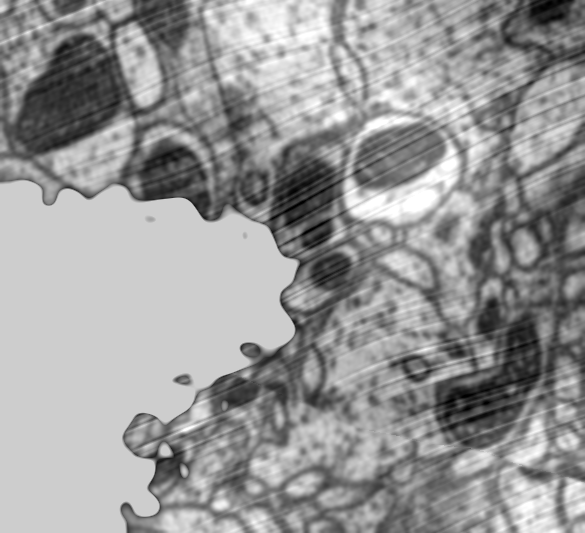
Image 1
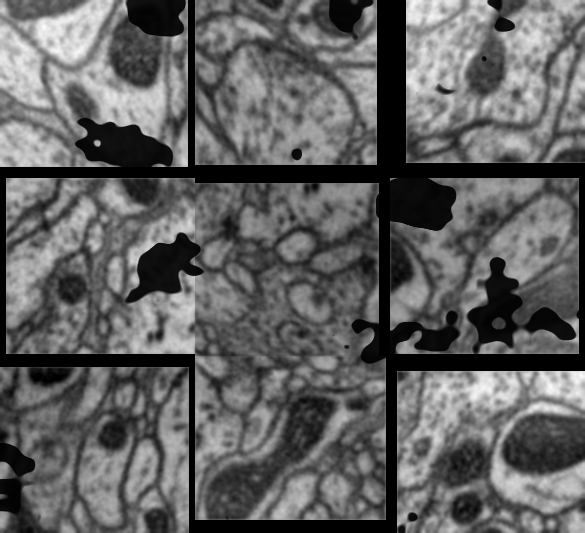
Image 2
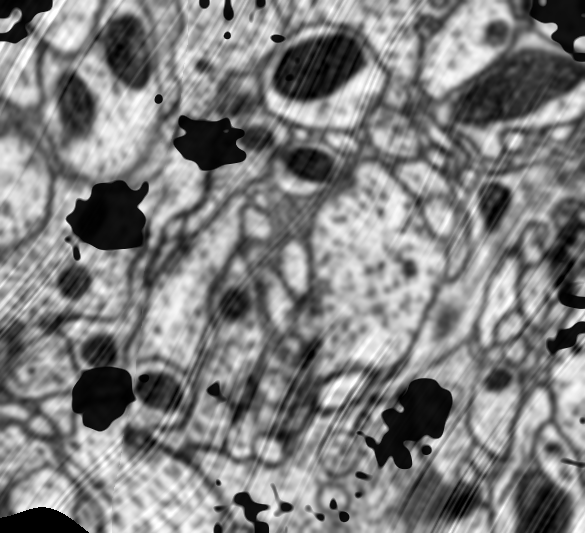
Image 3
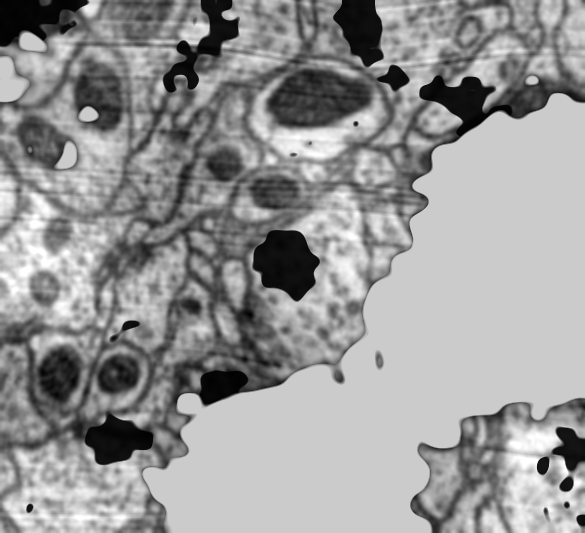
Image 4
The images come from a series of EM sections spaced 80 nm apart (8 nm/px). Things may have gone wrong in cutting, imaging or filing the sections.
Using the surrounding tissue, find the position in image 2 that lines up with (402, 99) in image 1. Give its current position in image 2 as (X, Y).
(568, 388)

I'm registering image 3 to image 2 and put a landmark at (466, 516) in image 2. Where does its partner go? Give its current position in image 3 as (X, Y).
(259, 139)

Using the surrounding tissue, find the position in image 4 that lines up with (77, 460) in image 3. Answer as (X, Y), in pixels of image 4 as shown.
(11, 511)

